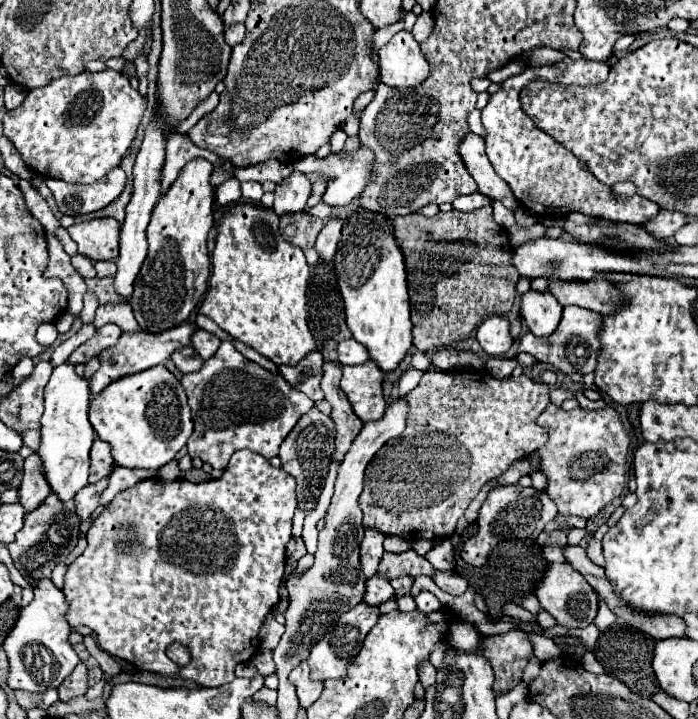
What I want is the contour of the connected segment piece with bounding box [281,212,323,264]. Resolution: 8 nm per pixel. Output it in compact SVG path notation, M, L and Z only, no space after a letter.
M307 212L299 214L283 214L281 216L281 234L287 242L299 246L307 258L309 264L315 264L319 260L315 252L315 238L319 234L323 224L313 222L313 218Z

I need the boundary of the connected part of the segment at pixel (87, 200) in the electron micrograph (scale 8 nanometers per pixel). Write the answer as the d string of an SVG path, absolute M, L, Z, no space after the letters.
M121 166L111 170L111 174L101 178L99 182L93 182L91 186L45 178L45 184L51 188L59 210L67 216L89 214L105 208L123 192L125 182L127 182L127 174L123 172Z

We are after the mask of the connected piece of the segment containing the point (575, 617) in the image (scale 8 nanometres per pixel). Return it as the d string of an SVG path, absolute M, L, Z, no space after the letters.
M563 562L563 564L549 564L547 566L547 570L543 572L543 582L539 582L539 586L535 586L535 596L539 598L541 608L547 610L557 620L557 624L567 626L567 628L585 628L597 616L595 590L567 562Z

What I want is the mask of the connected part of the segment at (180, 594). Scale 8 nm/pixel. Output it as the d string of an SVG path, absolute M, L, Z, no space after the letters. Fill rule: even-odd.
M239 450L235 456L231 456L229 466L225 468L223 476L221 476L221 478L217 478L217 480L207 480L207 482L201 482L201 484L193 484L193 482L187 482L187 480L163 482L163 480L159 480L159 478L149 478L149 480L137 482L135 486L131 486L131 488L127 488L127 490L119 492L119 494L111 500L111 504L105 508L105 512L103 512L103 514L93 522L91 530L87 532L87 542L89 542L89 544L87 544L85 552L83 552L79 558L75 558L75 560L73 560L73 564L71 564L71 566L69 566L69 570L67 570L67 574L65 574L65 586L63 586L63 592L65 592L67 602L69 602L67 622L69 622L73 628L75 628L75 626L79 626L79 624L89 626L89 628L97 634L97 638L99 638L99 646L101 646L105 652L109 652L109 654L111 654L111 656L115 656L115 658L127 660L127 662L131 662L131 664L139 666L141 670L149 670L149 672L155 672L155 674L161 674L161 676L179 676L179 678L185 678L185 680L193 680L193 682L197 682L197 684L199 684L199 686L203 686L203 688L215 688L215 686L229 684L231 680L235 680L235 666L237 666L237 664L241 664L241 662L247 662L247 660L249 660L249 658L259 650L259 628L261 628L261 624L263 624L263 620L265 620L267 612L269 612L269 610L279 602L279 588L281 588L281 580L283 580L283 572L285 572L285 546L287 546L287 542L291 540L291 520L293 520L295 510L297 510L295 480L293 480L287 472L283 472L281 468L273 468L273 466L269 464L269 460L265 460L263 456L259 456L259 454L251 452L251 450ZM173 642L183 644L183 646L191 652L191 662L189 662L187 666L179 666L179 664L175 664L175 662L165 654L165 650L167 650Z

